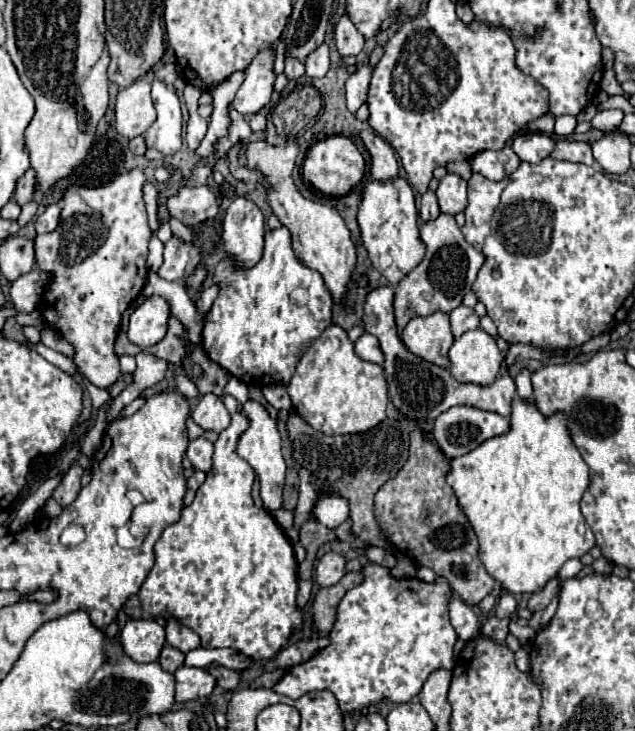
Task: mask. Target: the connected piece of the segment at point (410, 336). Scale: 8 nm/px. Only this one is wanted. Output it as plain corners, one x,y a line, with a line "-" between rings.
435,312
431,316
413,318
405,326
401,340
407,346
407,350
413,352
415,356
441,368
451,366
447,352
453,344
453,334
447,314

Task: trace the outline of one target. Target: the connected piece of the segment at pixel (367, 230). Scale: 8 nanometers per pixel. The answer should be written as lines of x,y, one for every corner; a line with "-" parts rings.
397,178
391,182
367,182
361,192
357,220
369,260
389,280
389,284
397,286
425,256
425,244
419,236
415,196
407,180

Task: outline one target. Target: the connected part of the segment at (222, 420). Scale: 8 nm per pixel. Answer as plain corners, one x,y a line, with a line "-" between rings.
215,394
201,396
201,400
195,406
195,410
191,412
191,416
205,430
223,432
231,424
231,416
229,416
227,408
223,406
221,398
215,396

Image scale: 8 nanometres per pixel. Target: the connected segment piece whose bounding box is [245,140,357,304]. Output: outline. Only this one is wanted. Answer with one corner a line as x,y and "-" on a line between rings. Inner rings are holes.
249,142
247,144
247,166
251,170
257,170
265,174
269,180
271,192
269,192
269,204
273,208
273,214
281,220
281,224
291,232
291,242
293,242
293,252
295,256
309,268
317,270
323,280
327,290
331,292
331,298
337,304
345,302
347,296
347,284
351,280
351,274
357,264
357,254
355,254
355,244
349,238
349,230
339,216
339,212
331,206
319,204
315,200
303,198
293,180
291,180
291,170
295,164
295,158
299,154
299,146
295,142
289,146
269,146
267,142

